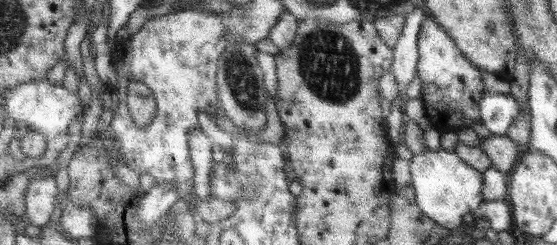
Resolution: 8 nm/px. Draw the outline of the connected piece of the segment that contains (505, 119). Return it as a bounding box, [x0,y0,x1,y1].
[479,93,521,135]

